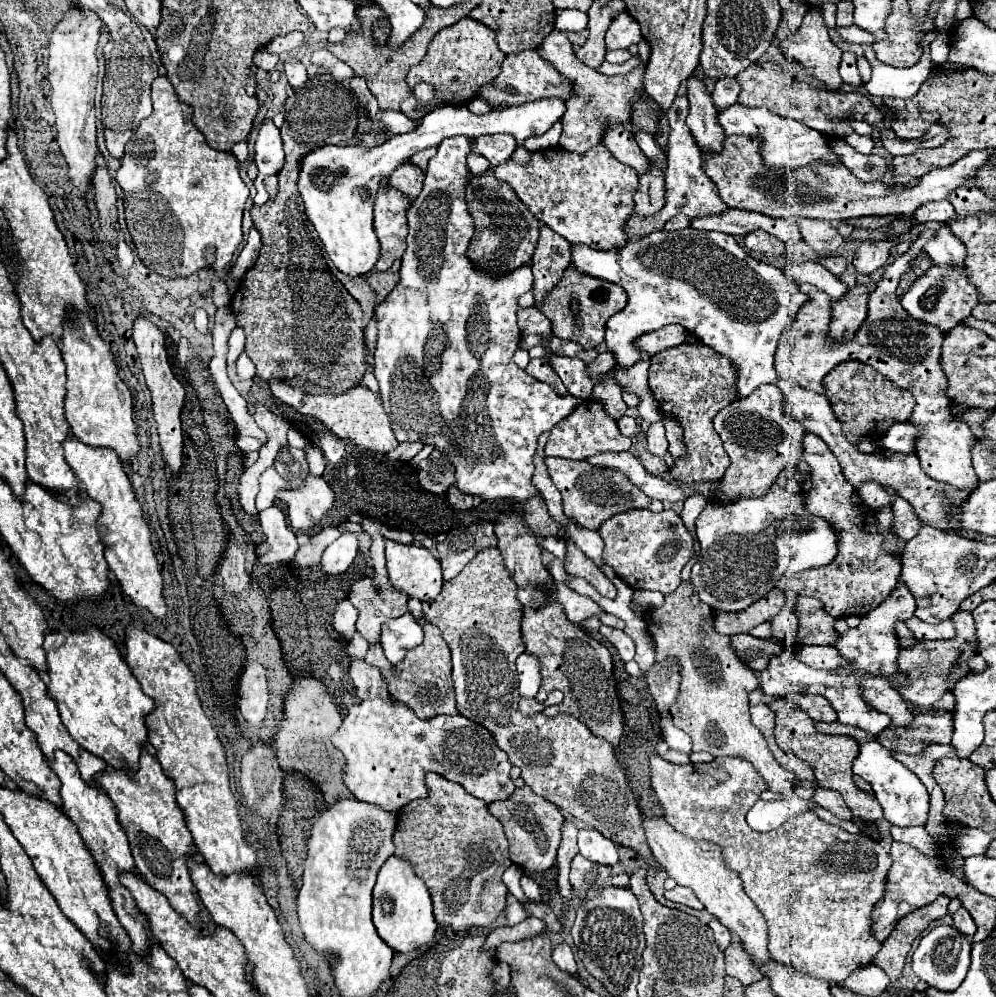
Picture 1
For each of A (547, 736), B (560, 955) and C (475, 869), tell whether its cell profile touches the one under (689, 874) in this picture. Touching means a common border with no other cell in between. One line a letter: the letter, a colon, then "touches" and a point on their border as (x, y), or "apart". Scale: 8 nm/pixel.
A: touches (647, 843)
B: apart
C: apart

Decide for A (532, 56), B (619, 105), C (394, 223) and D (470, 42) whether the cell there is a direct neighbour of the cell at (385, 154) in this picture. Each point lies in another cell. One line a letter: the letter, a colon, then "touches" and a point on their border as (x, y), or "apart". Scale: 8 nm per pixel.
A: touches (529, 102)
B: touches (564, 111)
C: touches (373, 226)
D: touches (453, 104)

